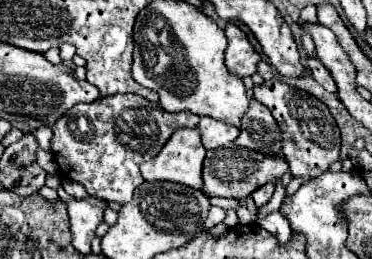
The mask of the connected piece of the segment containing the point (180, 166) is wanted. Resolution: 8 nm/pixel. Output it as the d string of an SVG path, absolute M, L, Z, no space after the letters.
M190 128L176 130L164 148L150 162L140 166L144 180L168 180L201 190L206 150L200 134Z

